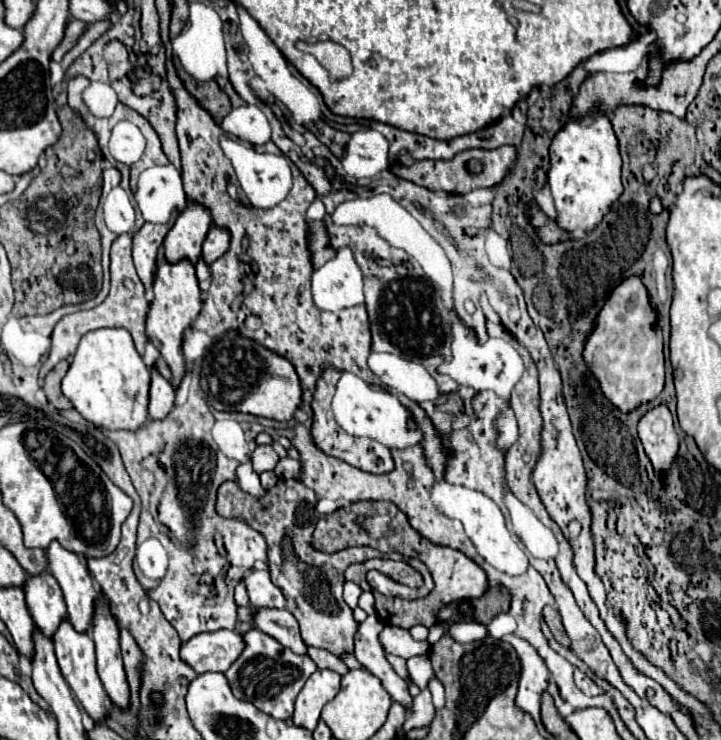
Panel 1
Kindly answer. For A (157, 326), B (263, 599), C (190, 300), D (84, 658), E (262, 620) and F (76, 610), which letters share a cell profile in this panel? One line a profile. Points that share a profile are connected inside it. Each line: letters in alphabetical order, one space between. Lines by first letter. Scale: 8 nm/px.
A C
B
D
E
F

